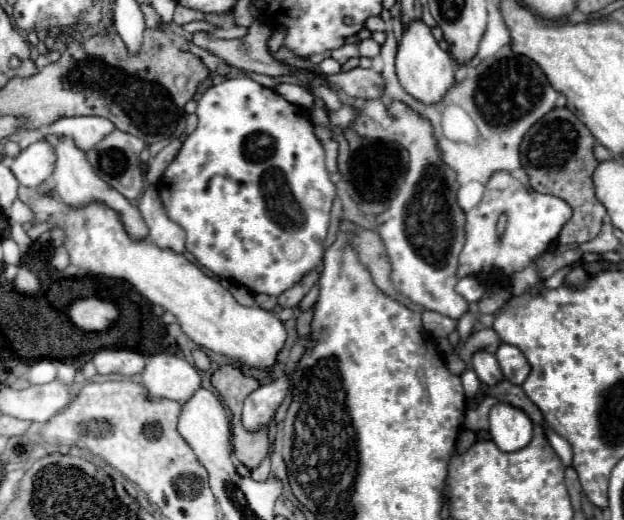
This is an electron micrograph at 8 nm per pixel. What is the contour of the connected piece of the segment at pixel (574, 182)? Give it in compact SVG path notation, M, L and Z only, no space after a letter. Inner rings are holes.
M567 107L553 109L551 113L547 113L525 133L521 143L521 163L529 175L531 187L539 193L555 195L567 201L573 209L573 217L559 233L559 243L565 245L581 245L597 237L607 215L605 207L595 197L593 187L593 171L599 165L593 155L595 143L597 141L591 131Z

